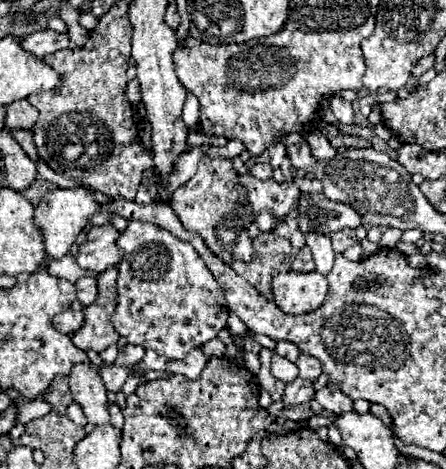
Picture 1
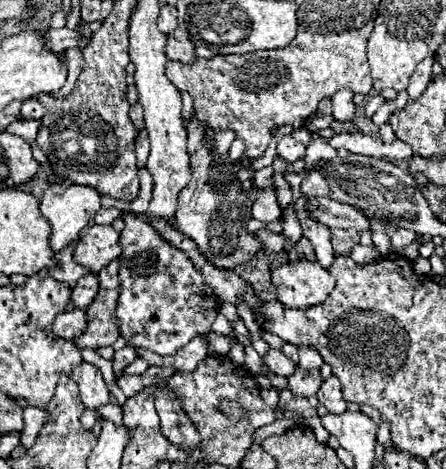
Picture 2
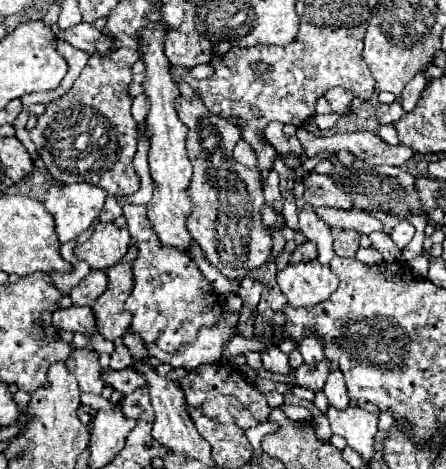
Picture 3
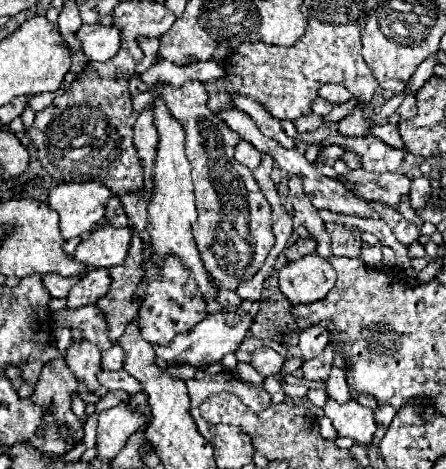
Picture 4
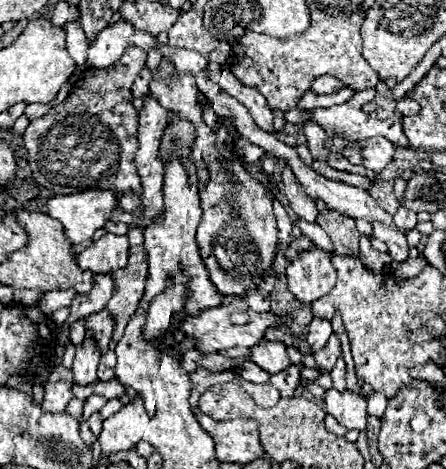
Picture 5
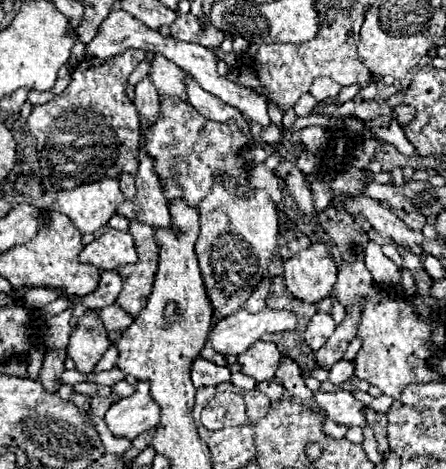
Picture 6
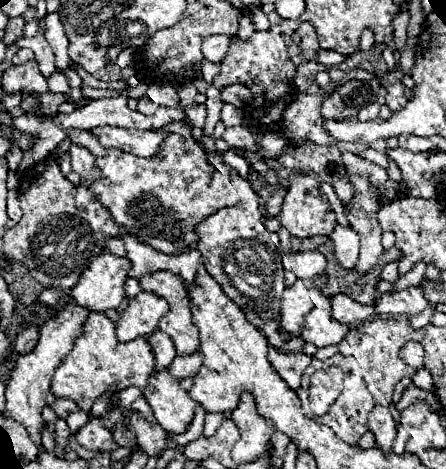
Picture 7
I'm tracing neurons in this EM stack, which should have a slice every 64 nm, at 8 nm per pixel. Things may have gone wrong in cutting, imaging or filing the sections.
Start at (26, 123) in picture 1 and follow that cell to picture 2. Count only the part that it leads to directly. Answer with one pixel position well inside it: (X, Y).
(31, 111)

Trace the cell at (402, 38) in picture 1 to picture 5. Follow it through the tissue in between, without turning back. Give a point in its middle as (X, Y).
(414, 12)

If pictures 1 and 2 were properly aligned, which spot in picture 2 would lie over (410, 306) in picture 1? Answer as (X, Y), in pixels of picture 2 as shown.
(417, 311)

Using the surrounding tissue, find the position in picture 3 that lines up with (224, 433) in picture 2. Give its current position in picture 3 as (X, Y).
(222, 434)

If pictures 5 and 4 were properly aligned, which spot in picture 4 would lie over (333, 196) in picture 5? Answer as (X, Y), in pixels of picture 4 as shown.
(337, 202)

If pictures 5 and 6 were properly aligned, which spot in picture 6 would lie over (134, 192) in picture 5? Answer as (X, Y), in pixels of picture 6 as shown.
(133, 185)

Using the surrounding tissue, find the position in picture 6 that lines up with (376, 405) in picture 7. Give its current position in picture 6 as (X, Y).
(254, 453)

